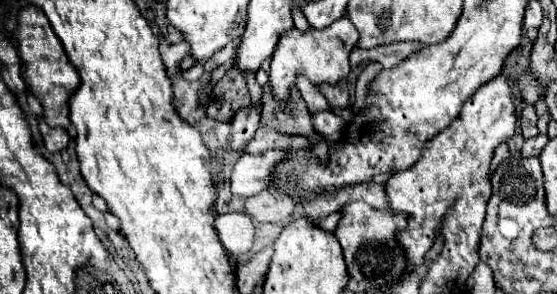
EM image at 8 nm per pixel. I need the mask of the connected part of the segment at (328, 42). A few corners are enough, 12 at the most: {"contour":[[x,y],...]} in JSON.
{"contour":[[343,17],[285,33],[271,57],[269,87],[291,103],[297,75],[315,87],[351,71],[359,39]]}

